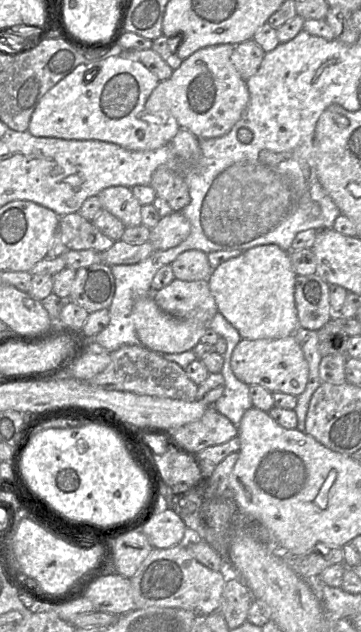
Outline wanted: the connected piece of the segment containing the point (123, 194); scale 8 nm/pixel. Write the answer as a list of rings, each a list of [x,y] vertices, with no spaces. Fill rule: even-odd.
[[[124,186],[108,187],[102,190],[97,197],[102,209],[118,218],[126,228],[141,225],[142,205],[130,188]]]

